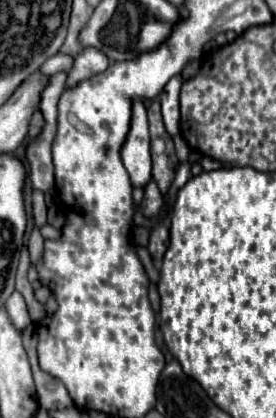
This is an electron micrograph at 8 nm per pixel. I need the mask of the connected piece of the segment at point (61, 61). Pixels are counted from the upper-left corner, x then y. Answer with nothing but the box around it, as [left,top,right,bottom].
[41,55,73,77]

